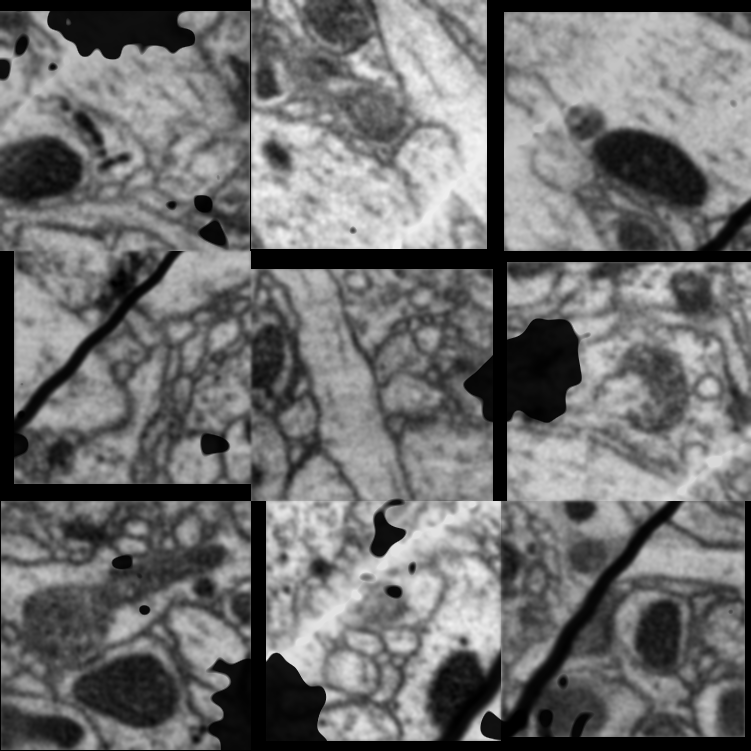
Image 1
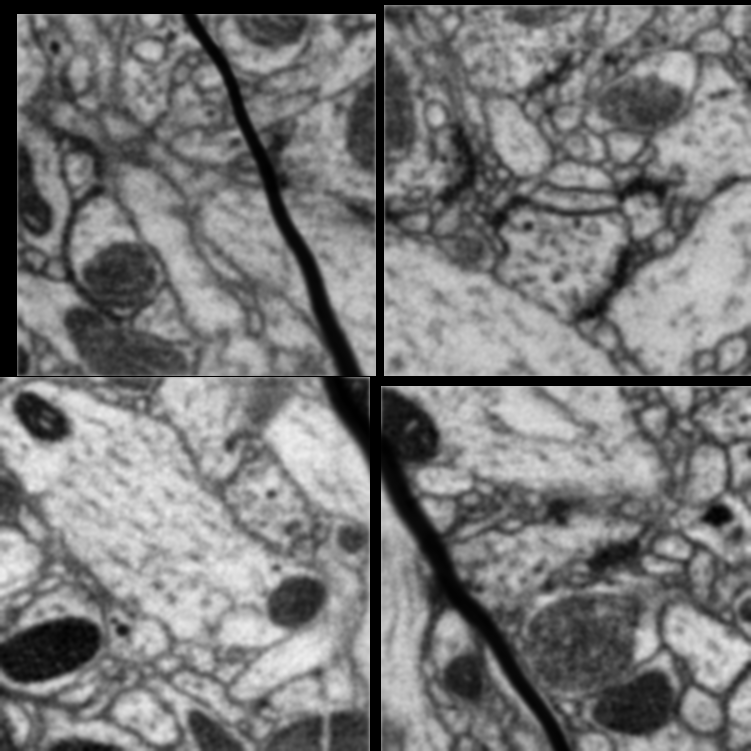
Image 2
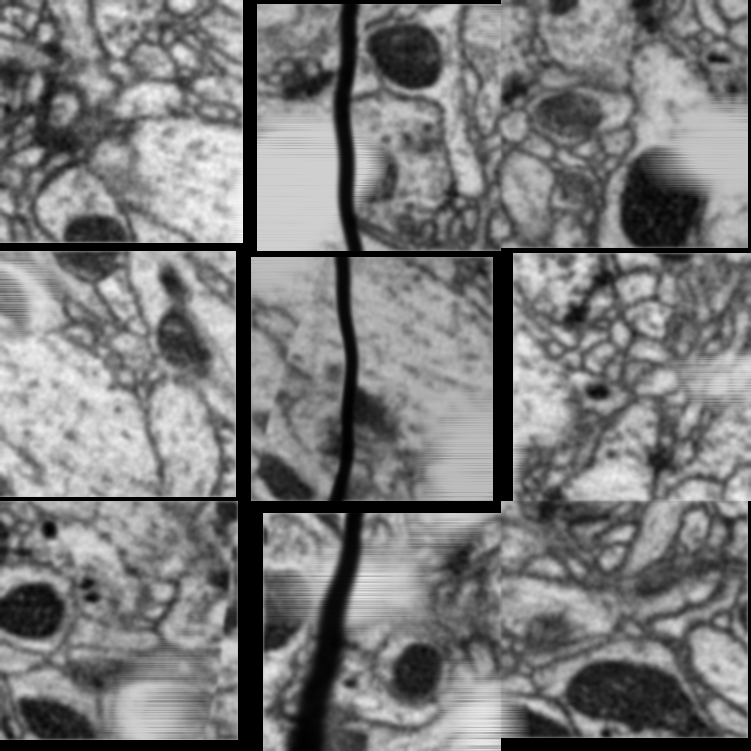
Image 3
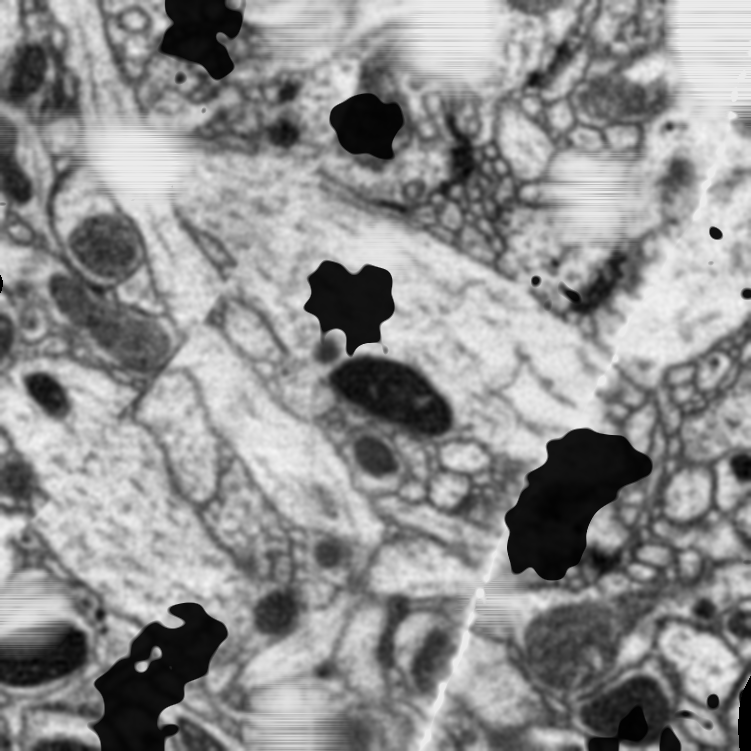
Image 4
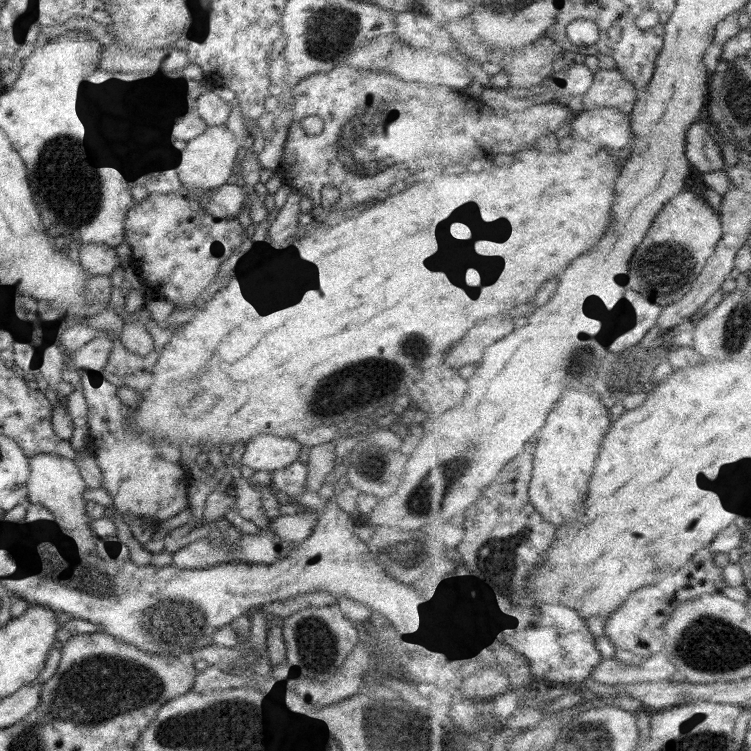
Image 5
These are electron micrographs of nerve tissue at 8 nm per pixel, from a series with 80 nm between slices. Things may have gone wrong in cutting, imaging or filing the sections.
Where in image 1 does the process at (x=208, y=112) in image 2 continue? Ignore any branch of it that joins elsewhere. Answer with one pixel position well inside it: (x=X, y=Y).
(x=397, y=354)

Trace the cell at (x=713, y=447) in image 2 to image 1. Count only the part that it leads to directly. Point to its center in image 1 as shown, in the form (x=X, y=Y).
(x=196, y=459)

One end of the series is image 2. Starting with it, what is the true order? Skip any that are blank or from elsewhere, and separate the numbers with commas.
2, 4, 1, 5, 3

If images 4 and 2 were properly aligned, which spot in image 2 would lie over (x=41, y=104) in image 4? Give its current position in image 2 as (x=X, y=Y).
(x=55, y=134)

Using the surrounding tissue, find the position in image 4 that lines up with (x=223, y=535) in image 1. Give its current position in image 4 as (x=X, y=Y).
(x=724, y=558)

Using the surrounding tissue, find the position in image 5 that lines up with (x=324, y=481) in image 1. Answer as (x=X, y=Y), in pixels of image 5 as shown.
(x=681, y=218)

